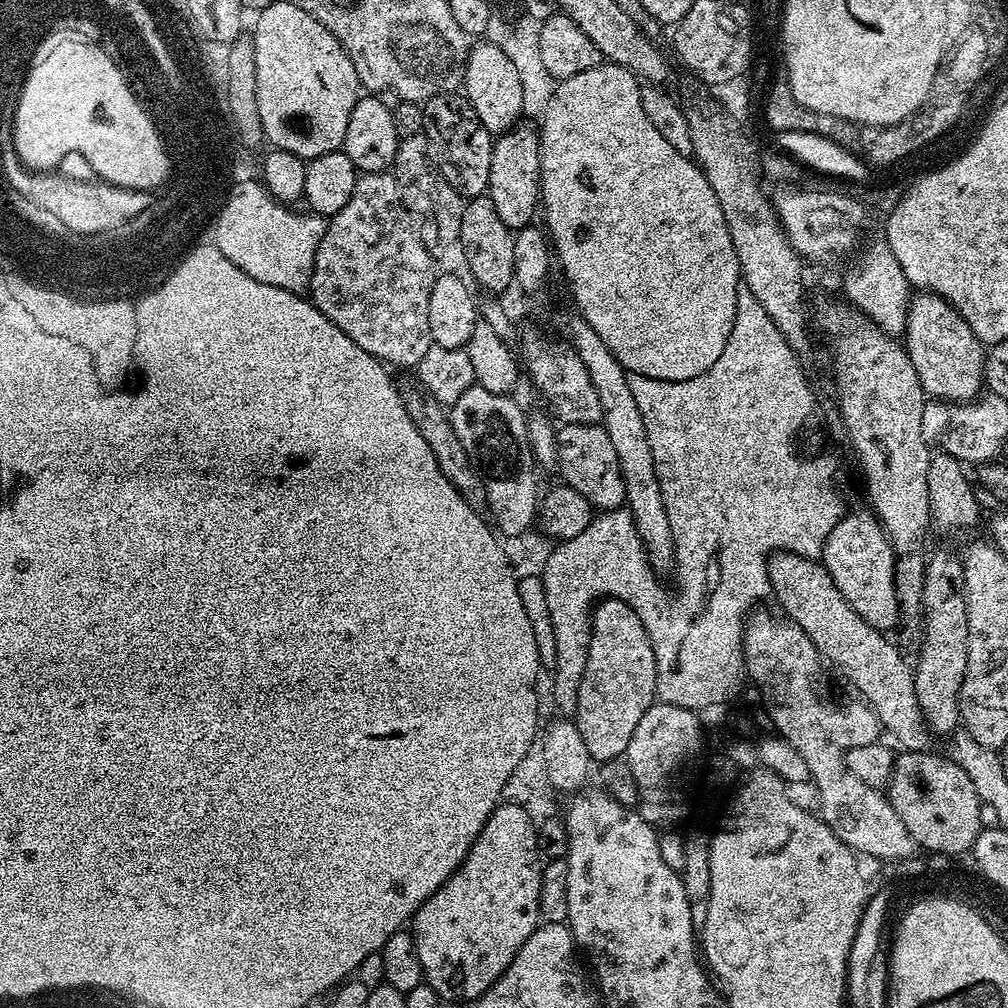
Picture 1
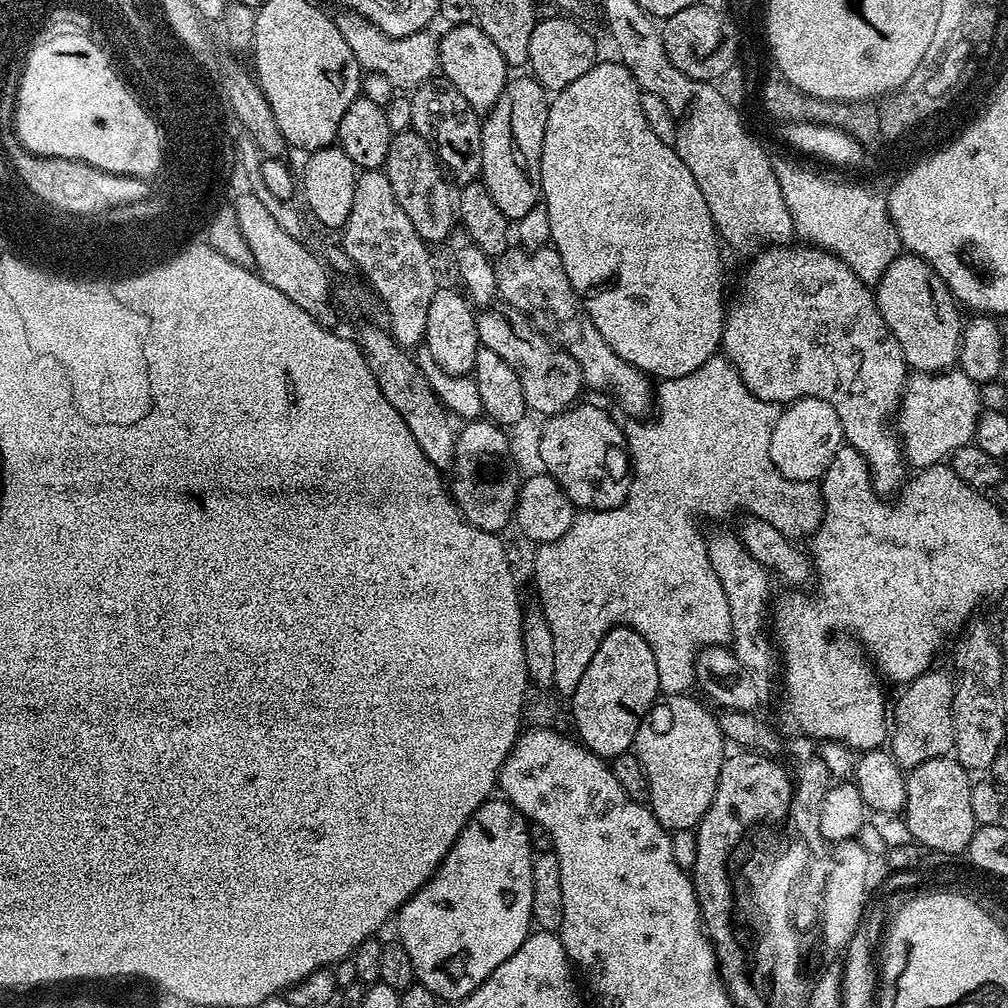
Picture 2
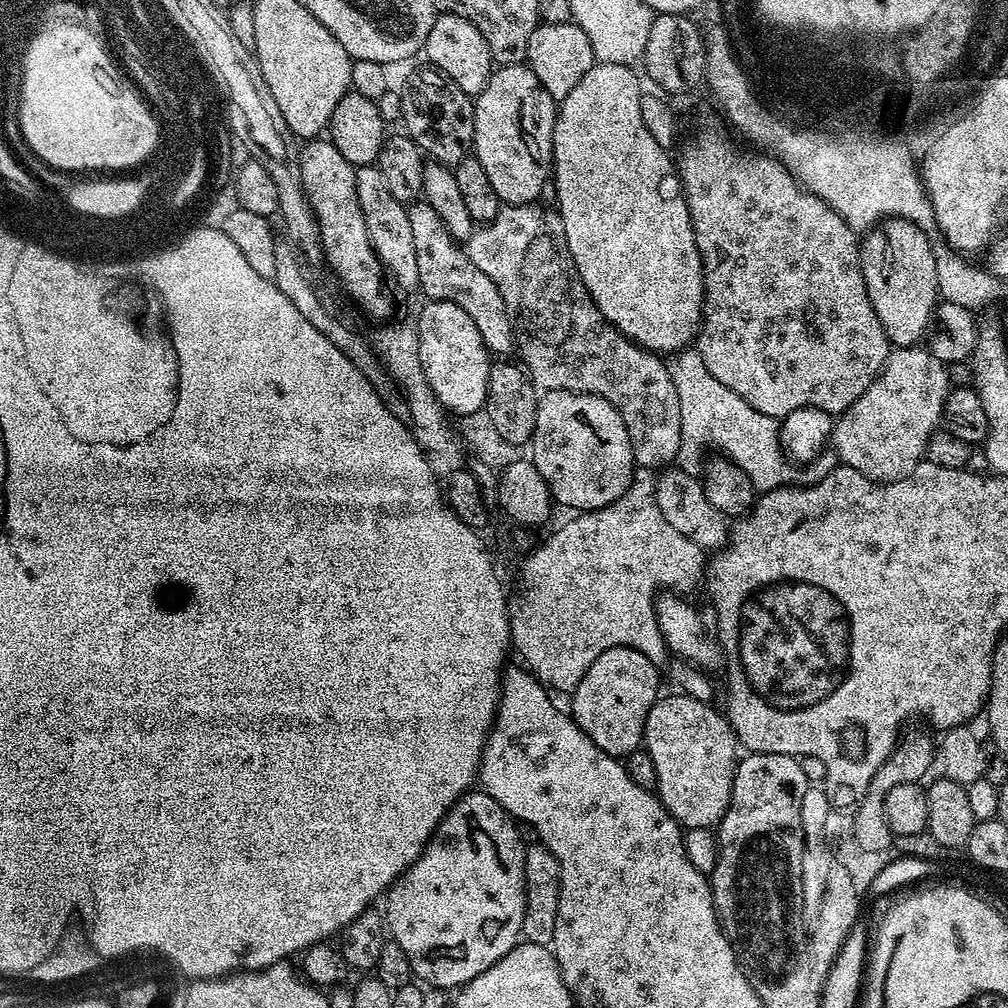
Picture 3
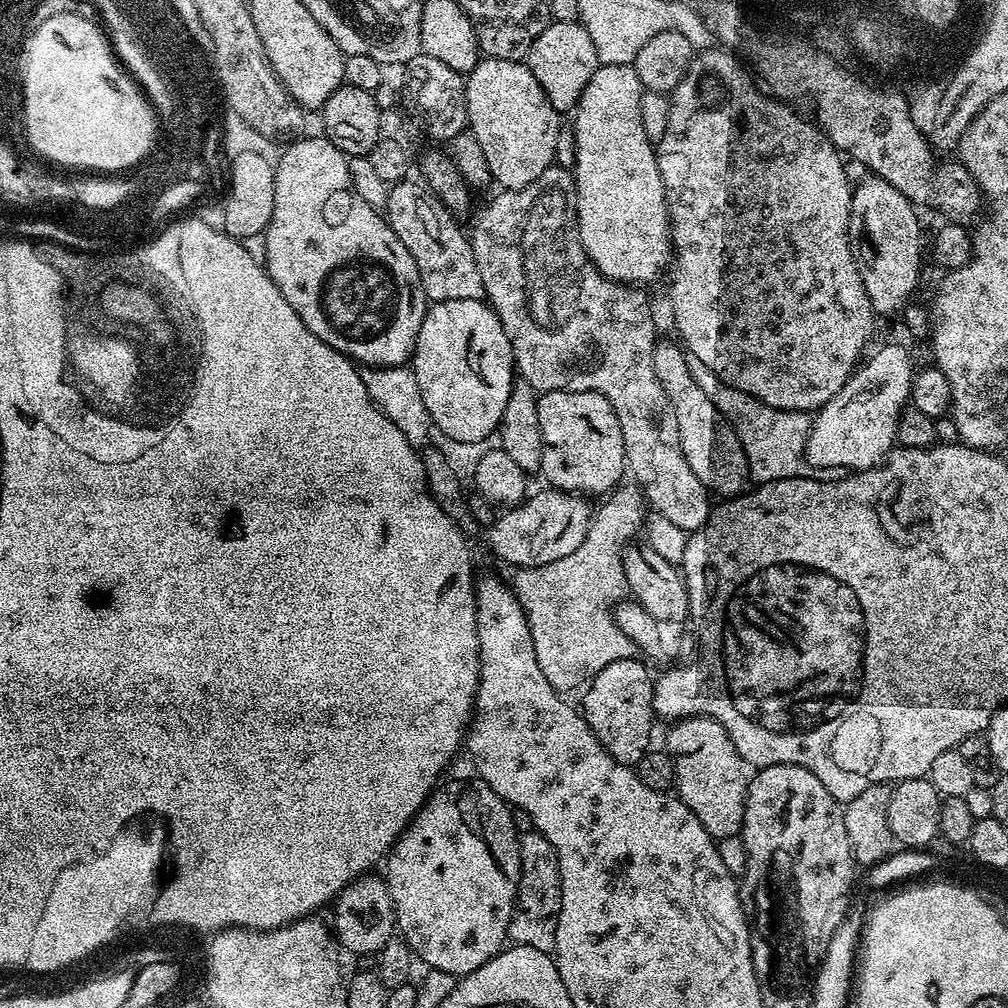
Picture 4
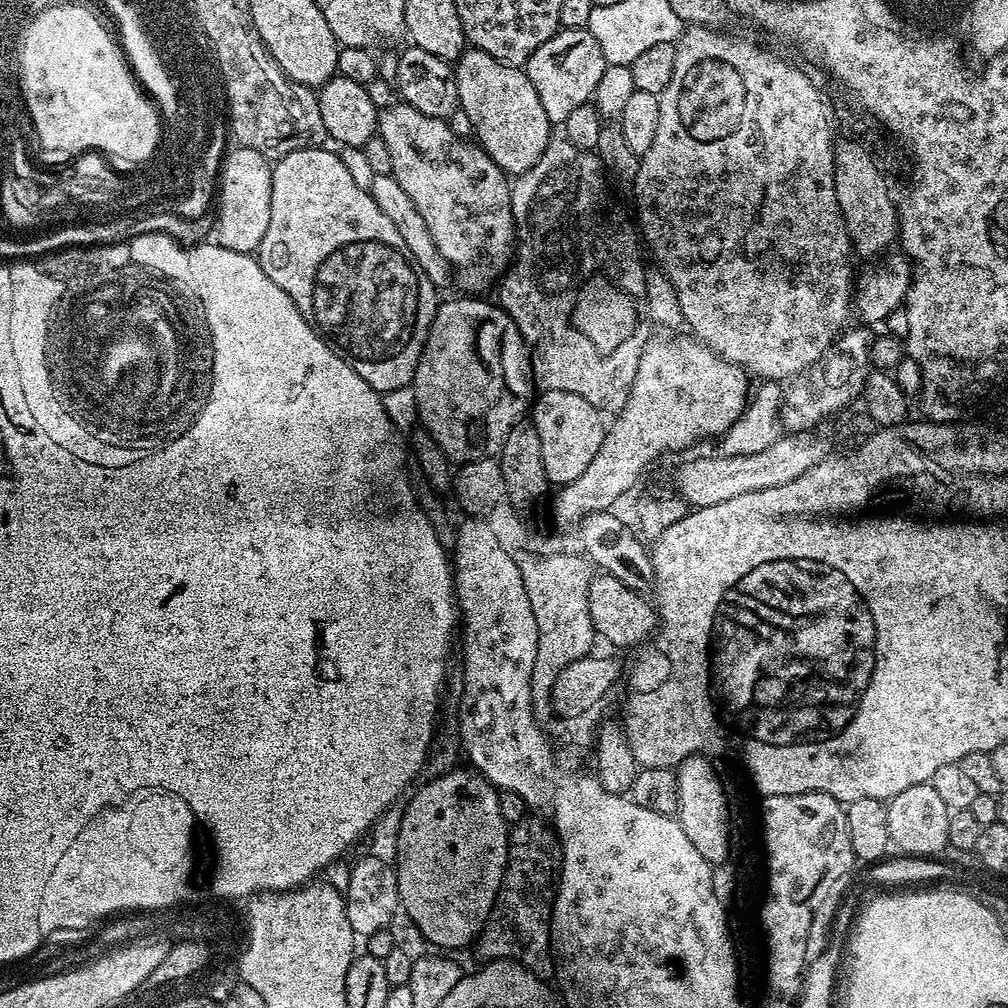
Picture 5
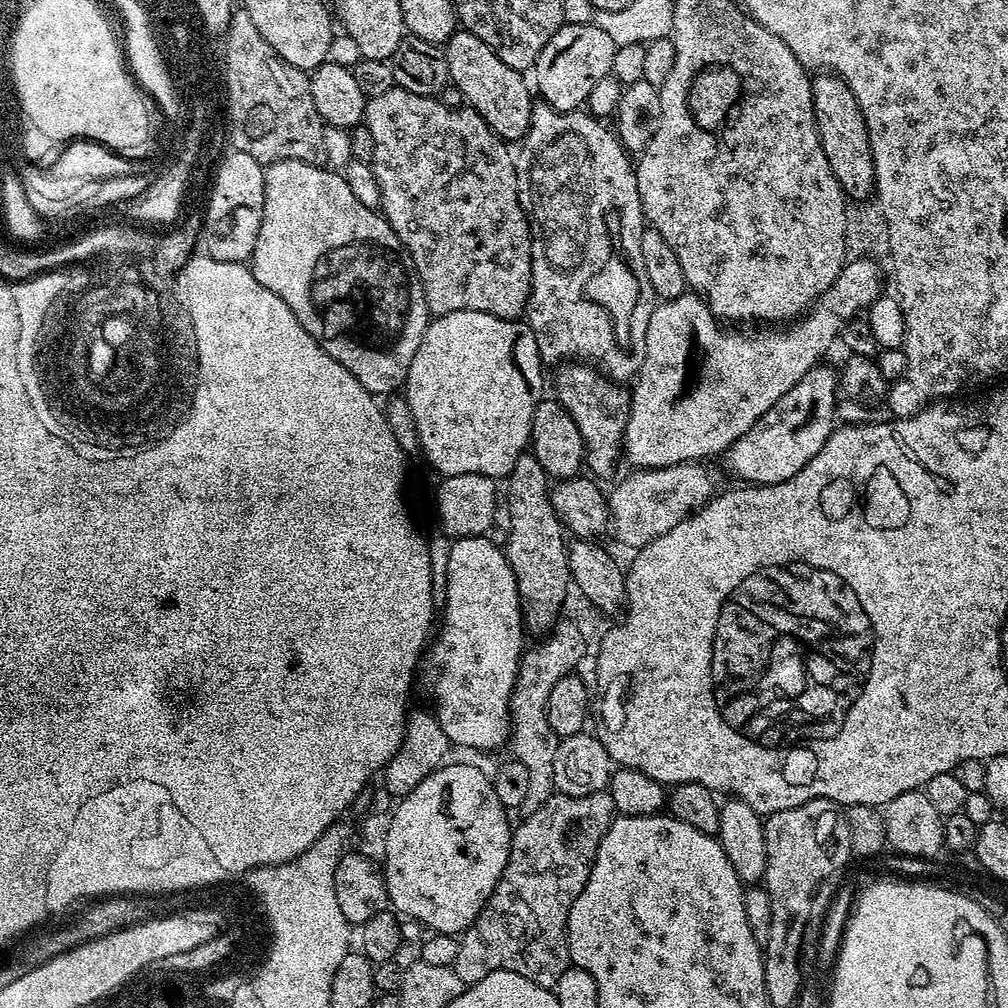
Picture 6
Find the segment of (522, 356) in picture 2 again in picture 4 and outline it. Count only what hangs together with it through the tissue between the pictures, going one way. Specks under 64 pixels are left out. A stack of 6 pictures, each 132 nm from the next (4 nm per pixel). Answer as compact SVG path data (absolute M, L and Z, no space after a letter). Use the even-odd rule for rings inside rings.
M405 178L391 185L386 198L386 206L382 210L388 225L402 238L402 246L410 250L410 258L414 258L414 266L418 266L418 278L429 301L442 300L484 300L482 274L478 271L478 262L474 262L474 250L469 233L456 225L453 209L445 208L439 199L419 179Z

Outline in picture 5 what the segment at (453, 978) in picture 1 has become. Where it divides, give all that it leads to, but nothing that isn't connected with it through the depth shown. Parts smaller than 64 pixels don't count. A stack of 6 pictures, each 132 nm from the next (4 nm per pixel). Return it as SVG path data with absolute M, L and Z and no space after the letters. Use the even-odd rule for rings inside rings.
M451 770L451 771L441 771L438 776L434 777L429 784L424 784L420 789L417 790L416 793L413 791L411 793L412 801L409 802L408 805L404 808L404 813L400 816L400 829L396 832L396 860L394 859L394 871L396 874L396 885L398 886L398 894L400 895L400 908L402 909L403 915L404 912L406 915L412 919L412 924L417 928L418 931L421 932L422 935L425 936L426 939L429 940L432 944L437 944L437 949L440 950L448 950L444 948L464 948L468 943L475 941L477 937L481 935L485 931L486 925L489 923L487 920L490 920L490 917L493 915L494 909L498 903L498 897L502 892L502 885L504 883L504 877L508 870L508 861L510 859L510 826L507 822L502 818L502 810L500 809L500 798L497 792L497 789L493 788L491 784L488 783L487 780L484 779L483 776L477 774L475 771L467 770L468 772L458 772L459 770Z

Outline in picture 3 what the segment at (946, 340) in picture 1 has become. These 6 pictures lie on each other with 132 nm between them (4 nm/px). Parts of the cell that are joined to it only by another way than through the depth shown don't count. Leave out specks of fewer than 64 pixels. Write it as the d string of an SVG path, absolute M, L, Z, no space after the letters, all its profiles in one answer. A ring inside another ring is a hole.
M890 216L863 237L860 265L866 294L870 294L870 306L874 306L878 322L882 322L889 345L898 348L919 345L929 335L934 323L940 291L934 254L926 234L918 230L914 222Z

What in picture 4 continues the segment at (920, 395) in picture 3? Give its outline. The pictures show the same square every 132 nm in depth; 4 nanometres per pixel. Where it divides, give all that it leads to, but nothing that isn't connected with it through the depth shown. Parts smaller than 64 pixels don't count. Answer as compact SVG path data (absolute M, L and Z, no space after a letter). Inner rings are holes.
M888 344L885 348L878 349L872 357L870 356L857 367L852 377L846 382L846 386L842 386L842 390L838 390L838 394L834 394L834 398L830 398L830 402L826 402L826 406L822 406L819 412L812 416L812 429L804 447L804 455L813 469L863 470L874 468L878 464L883 464L893 451L897 443L896 431L900 415L910 404L914 361L911 351L900 344Z

